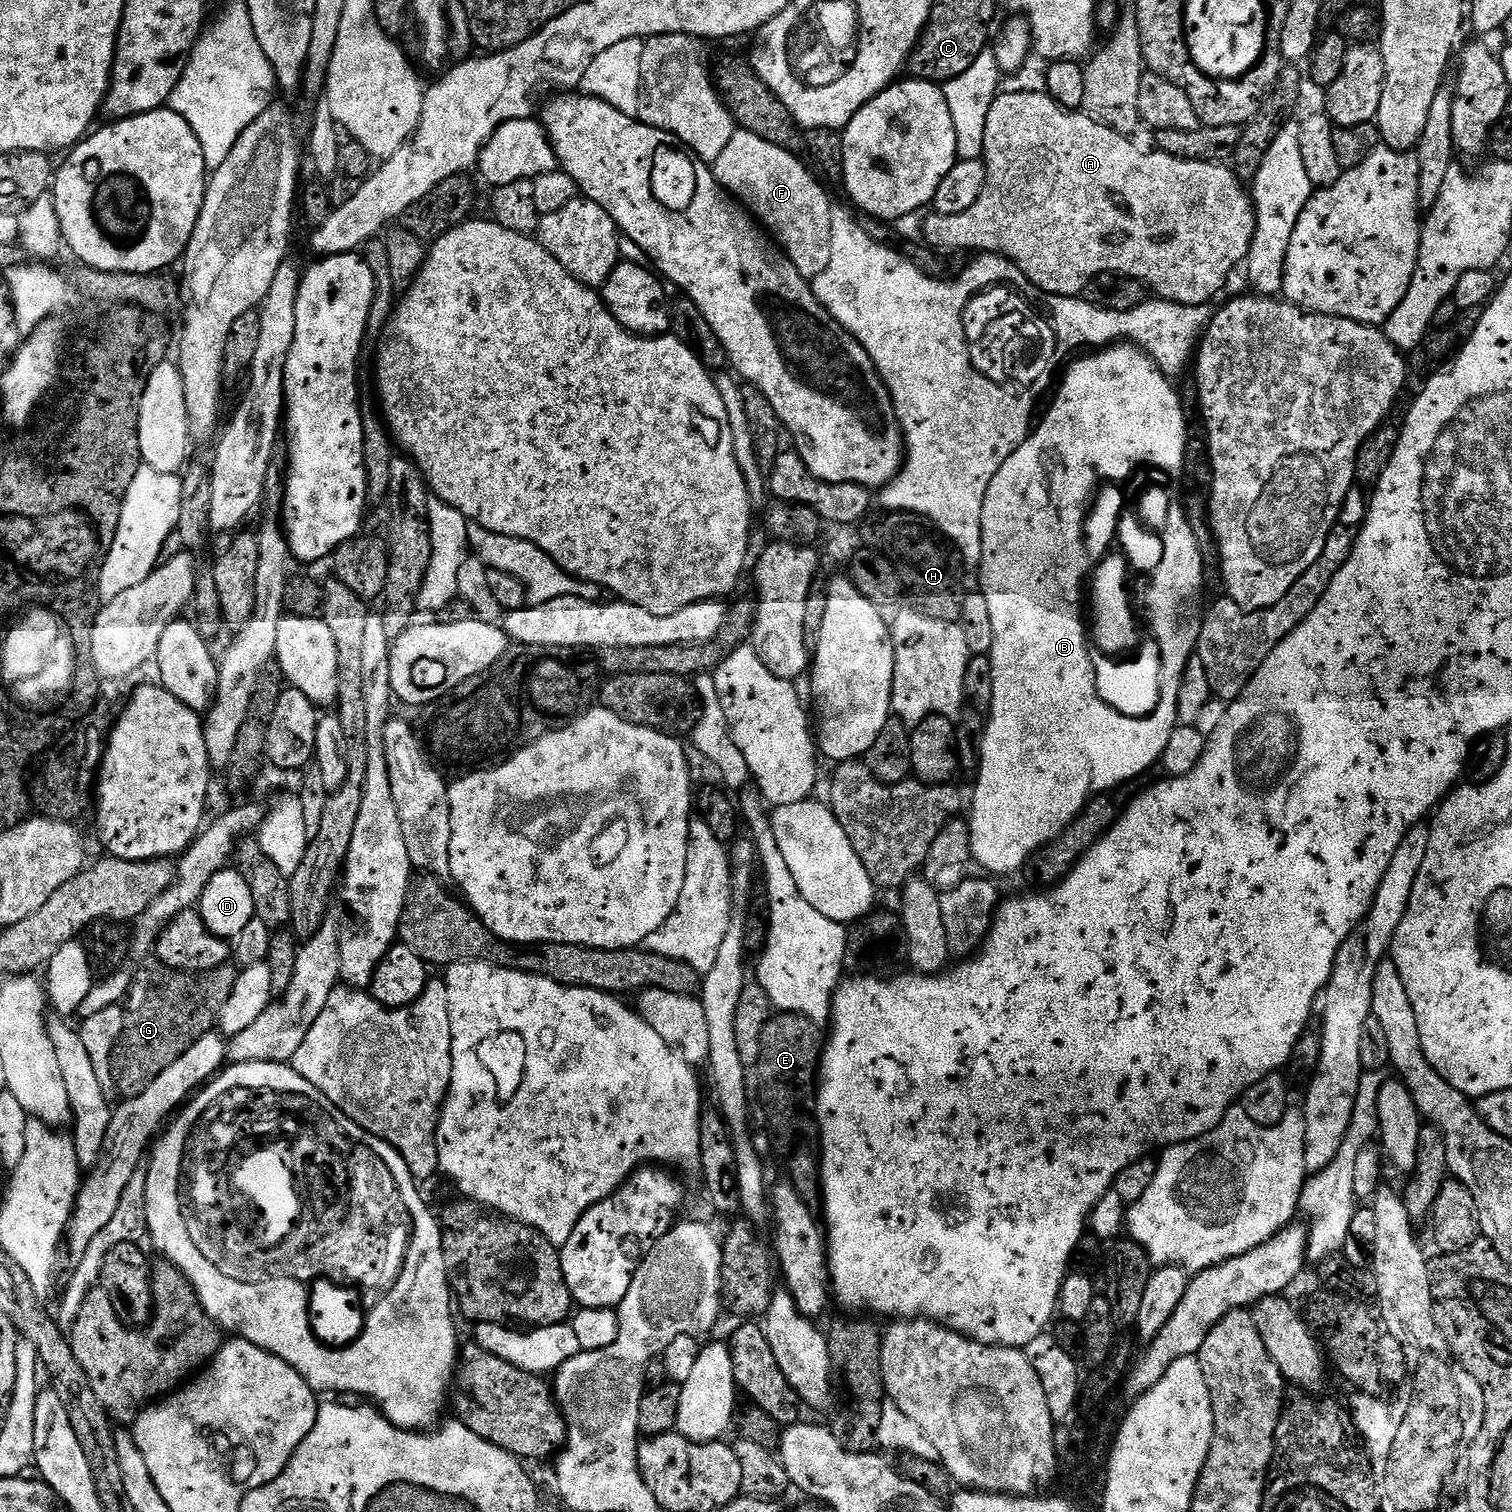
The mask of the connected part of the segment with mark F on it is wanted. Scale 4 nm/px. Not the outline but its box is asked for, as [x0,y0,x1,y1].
[714,130,834,282]

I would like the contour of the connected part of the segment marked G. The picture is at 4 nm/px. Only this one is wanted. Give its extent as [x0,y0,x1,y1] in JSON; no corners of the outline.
[112,958,238,1098]

